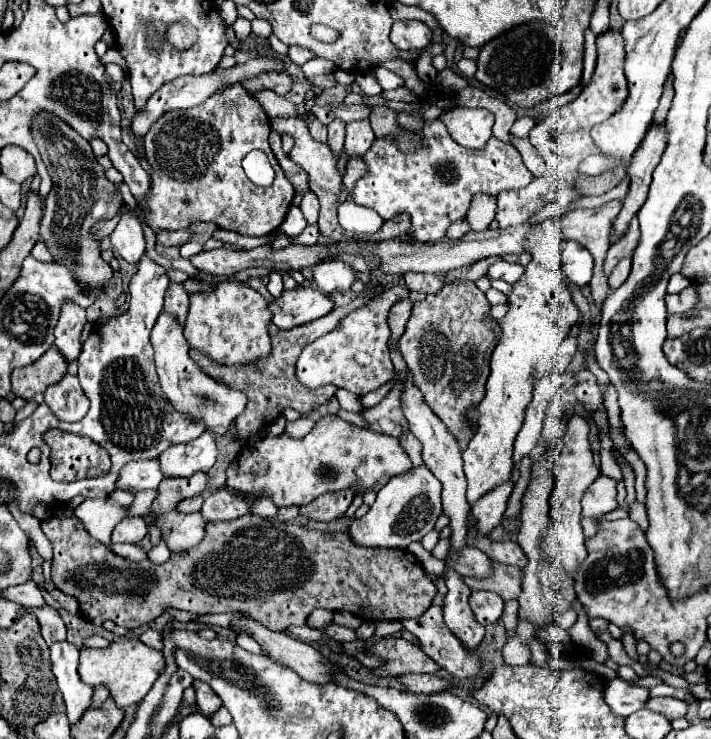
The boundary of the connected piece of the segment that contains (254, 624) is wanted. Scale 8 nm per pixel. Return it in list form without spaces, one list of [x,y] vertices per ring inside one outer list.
[[[240,613],[240,617],[230,623],[230,629],[234,633],[246,633],[246,635],[254,637],[262,647],[268,649],[270,659],[274,659],[286,667],[292,667],[306,681],[322,683],[322,685],[330,681],[328,663],[324,661],[320,651],[314,649],[312,645],[292,639],[288,633],[270,631],[268,627],[264,627],[262,623],[258,623],[256,619],[252,619],[246,613]]]

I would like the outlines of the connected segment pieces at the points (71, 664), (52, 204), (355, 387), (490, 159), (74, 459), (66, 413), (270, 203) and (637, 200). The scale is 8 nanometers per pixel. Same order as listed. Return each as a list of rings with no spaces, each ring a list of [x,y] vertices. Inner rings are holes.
[[[58,641],[50,645],[52,655],[52,671],[56,675],[58,687],[66,701],[66,715],[70,723],[76,723],[82,713],[90,707],[92,687],[82,683],[78,677],[78,649],[68,641]]]
[[[40,111],[38,115],[34,115],[30,131],[32,139],[38,145],[42,161],[54,181],[54,187],[44,201],[46,209],[40,221],[40,237],[48,245],[54,263],[70,267],[80,287],[86,287],[86,291],[94,297],[102,297],[106,293],[108,283],[112,281],[114,271],[102,259],[100,239],[94,237],[92,227],[96,223],[112,219],[118,211],[118,203],[122,203],[122,197],[116,185],[106,179],[104,169],[96,163],[90,143],[82,139],[56,113]]]
[[[394,285],[386,289],[382,295],[370,299],[360,309],[354,309],[350,315],[346,315],[334,331],[306,345],[296,363],[298,381],[310,389],[324,385],[338,385],[356,393],[358,397],[392,381],[394,365],[388,349],[390,339],[388,311],[394,305],[394,301],[404,297],[408,297],[408,289],[402,285]]]
[[[440,119],[428,121],[420,133],[424,135],[424,147],[410,155],[398,151],[392,139],[376,139],[364,155],[370,163],[370,175],[356,183],[354,199],[376,209],[382,219],[408,213],[412,217],[412,235],[422,243],[440,241],[448,227],[466,215],[474,193],[498,195],[502,189],[526,187],[534,179],[518,149],[496,137],[490,139],[488,147],[474,151],[458,145]]]
[[[52,429],[44,435],[50,445],[50,461],[52,461],[52,479],[54,481],[76,481],[84,477],[98,477],[110,471],[110,453],[104,451],[90,437],[66,433],[60,429]]]
[[[66,375],[56,385],[50,385],[44,399],[52,413],[62,421],[80,421],[90,409],[90,401],[84,395],[76,375]]]
[[[232,85],[226,91],[210,95],[192,109],[162,115],[144,135],[146,157],[154,167],[150,175],[154,187],[146,195],[150,215],[144,215],[144,221],[154,231],[186,229],[192,221],[212,221],[220,229],[254,237],[276,231],[292,205],[294,187],[280,165],[276,165],[268,135],[268,115],[242,85]],[[252,149],[266,151],[276,171],[270,187],[254,185],[242,171],[242,159]]]
[[[652,123],[646,131],[646,137],[642,139],[642,145],[634,151],[632,161],[628,165],[628,177],[630,177],[630,187],[626,197],[622,199],[622,209],[612,221],[612,233],[610,233],[610,243],[616,243],[622,233],[626,233],[626,227],[630,219],[638,213],[642,203],[646,201],[648,195],[648,185],[652,179],[652,171],[660,163],[660,157],[666,149],[666,125],[664,123]]]

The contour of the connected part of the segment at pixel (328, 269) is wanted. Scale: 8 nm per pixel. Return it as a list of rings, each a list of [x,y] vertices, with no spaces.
[[[334,259],[334,261],[330,261],[330,263],[318,263],[316,267],[314,267],[314,283],[326,293],[326,295],[330,295],[330,293],[334,293],[334,291],[338,291],[338,293],[346,293],[346,291],[350,291],[352,289],[352,285],[358,281],[358,275],[356,275],[356,271],[348,265],[348,263],[344,263],[344,261],[340,261],[340,259]]]

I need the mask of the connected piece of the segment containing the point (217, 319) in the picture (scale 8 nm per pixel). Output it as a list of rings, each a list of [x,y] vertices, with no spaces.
[[[224,281],[216,283],[212,291],[190,293],[184,337],[192,349],[202,351],[220,365],[250,365],[270,355],[268,323],[270,311],[258,291],[238,281]]]

